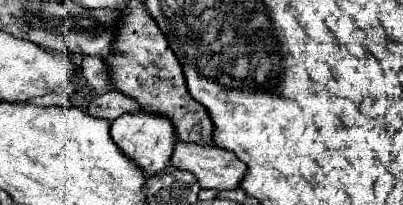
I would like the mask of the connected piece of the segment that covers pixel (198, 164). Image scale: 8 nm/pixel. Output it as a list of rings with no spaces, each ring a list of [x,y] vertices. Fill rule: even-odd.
[[[177,141],[171,155],[177,169],[191,171],[203,189],[239,189],[245,177],[245,163],[231,151],[215,145]]]

